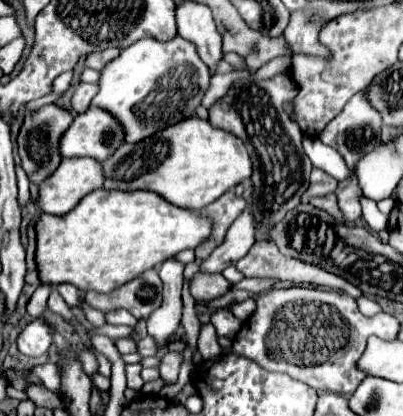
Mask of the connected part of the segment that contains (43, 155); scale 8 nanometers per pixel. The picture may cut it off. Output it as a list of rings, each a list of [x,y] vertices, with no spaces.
[[[45,105],[37,113],[25,111],[25,121],[19,131],[17,145],[19,145],[19,157],[23,163],[23,169],[29,175],[29,179],[33,179],[33,183],[39,185],[41,179],[45,179],[45,175],[57,169],[57,163],[61,161],[61,155],[57,155],[57,139],[61,139],[65,127],[69,127],[71,121],[73,121],[71,111],[61,109],[57,105]]]

